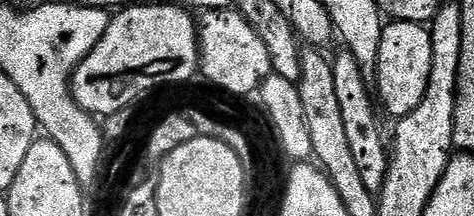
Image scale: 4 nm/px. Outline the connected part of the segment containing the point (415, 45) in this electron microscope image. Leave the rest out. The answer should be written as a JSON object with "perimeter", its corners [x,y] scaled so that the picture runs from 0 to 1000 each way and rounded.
{"perimeter":[[[819,102],[804,153],[804,227],[791,343],[795,458],[806,509],[833,532],[835,556],[871,523],[871,505],[888,486],[897,412],[905,412],[905,319],[914,319],[914,190],[907,139],[888,106]]]}

